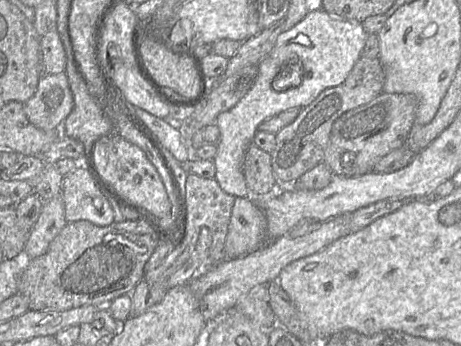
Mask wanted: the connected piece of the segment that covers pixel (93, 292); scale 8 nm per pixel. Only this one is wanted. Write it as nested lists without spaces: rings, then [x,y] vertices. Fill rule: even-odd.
[[[86,220],[70,222],[52,240],[46,253],[26,260],[25,268],[19,278],[18,293],[28,300],[29,310],[65,311],[85,305],[107,306],[123,294],[131,294],[144,276],[144,267],[159,240],[152,234],[133,234],[109,226],[97,226]]]

